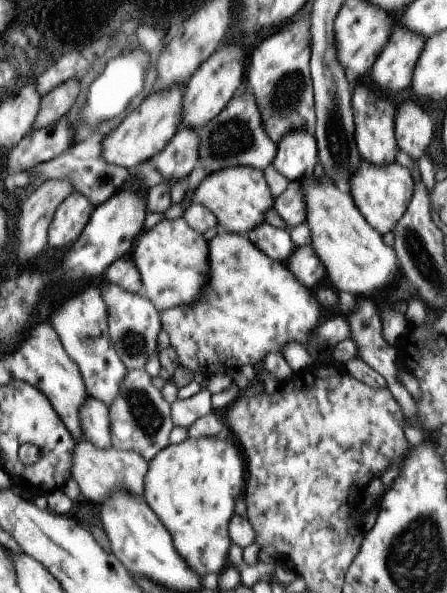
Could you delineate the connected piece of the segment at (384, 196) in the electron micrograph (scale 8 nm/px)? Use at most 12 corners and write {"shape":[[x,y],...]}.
{"shape":[[360,158],[349,192],[362,218],[390,232],[411,197],[410,171]]}

